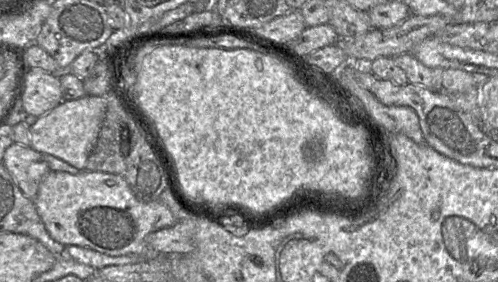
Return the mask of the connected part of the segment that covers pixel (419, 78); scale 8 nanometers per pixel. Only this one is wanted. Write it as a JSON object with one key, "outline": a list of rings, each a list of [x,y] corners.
{"outline":[[[411,53],[393,58],[395,64],[406,74],[408,82],[430,90],[442,90],[443,68],[430,68],[422,64]]]}

